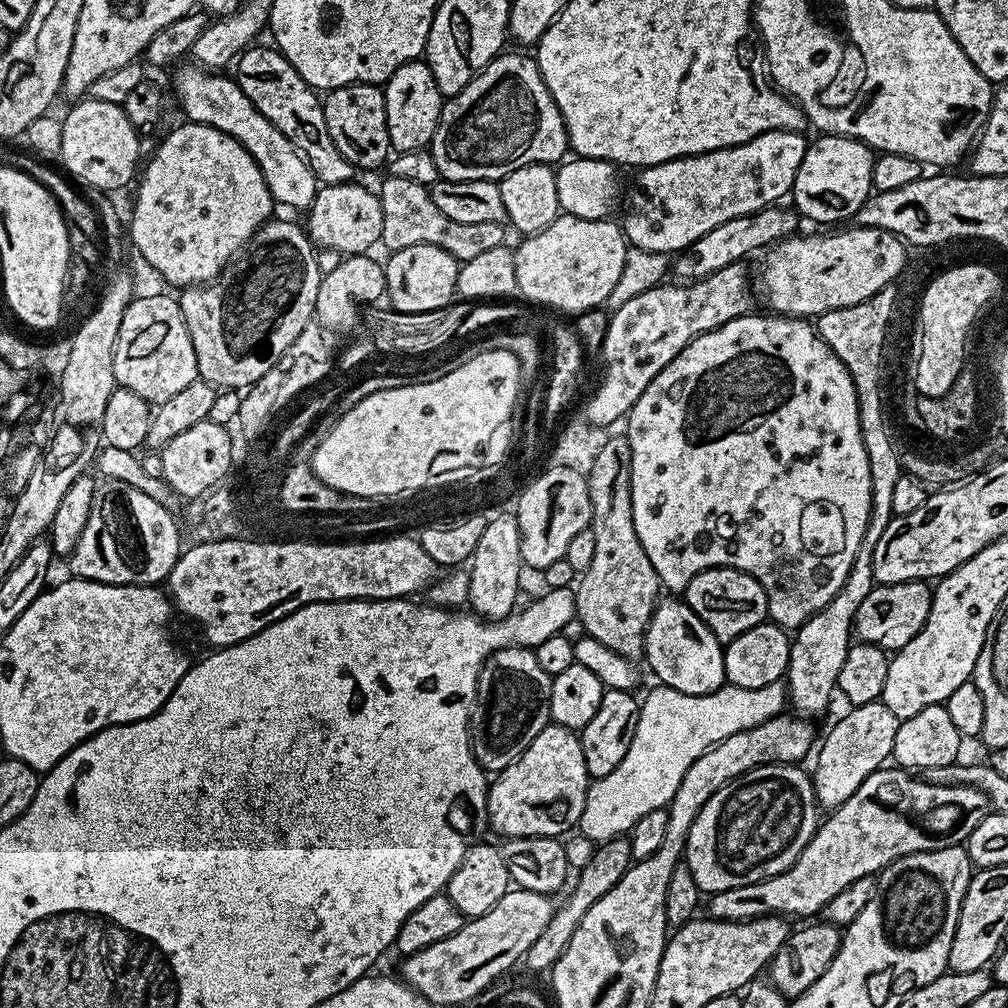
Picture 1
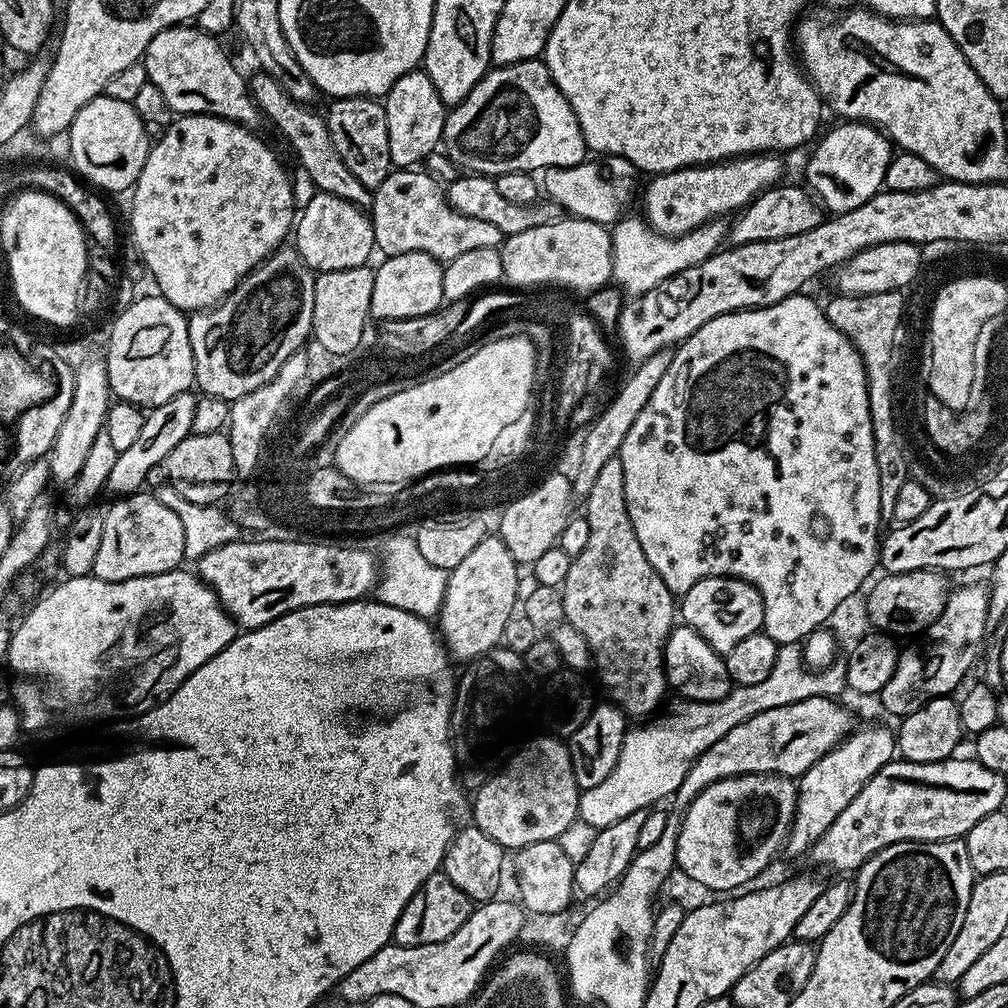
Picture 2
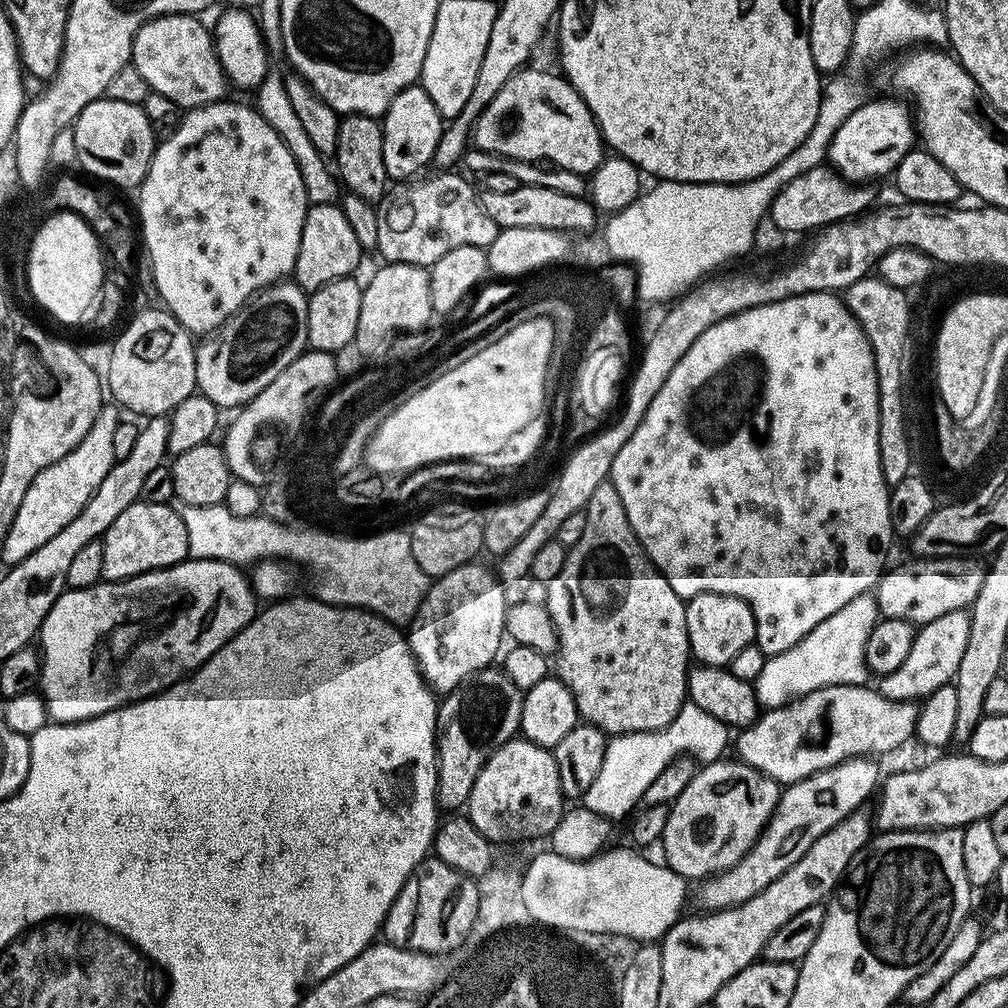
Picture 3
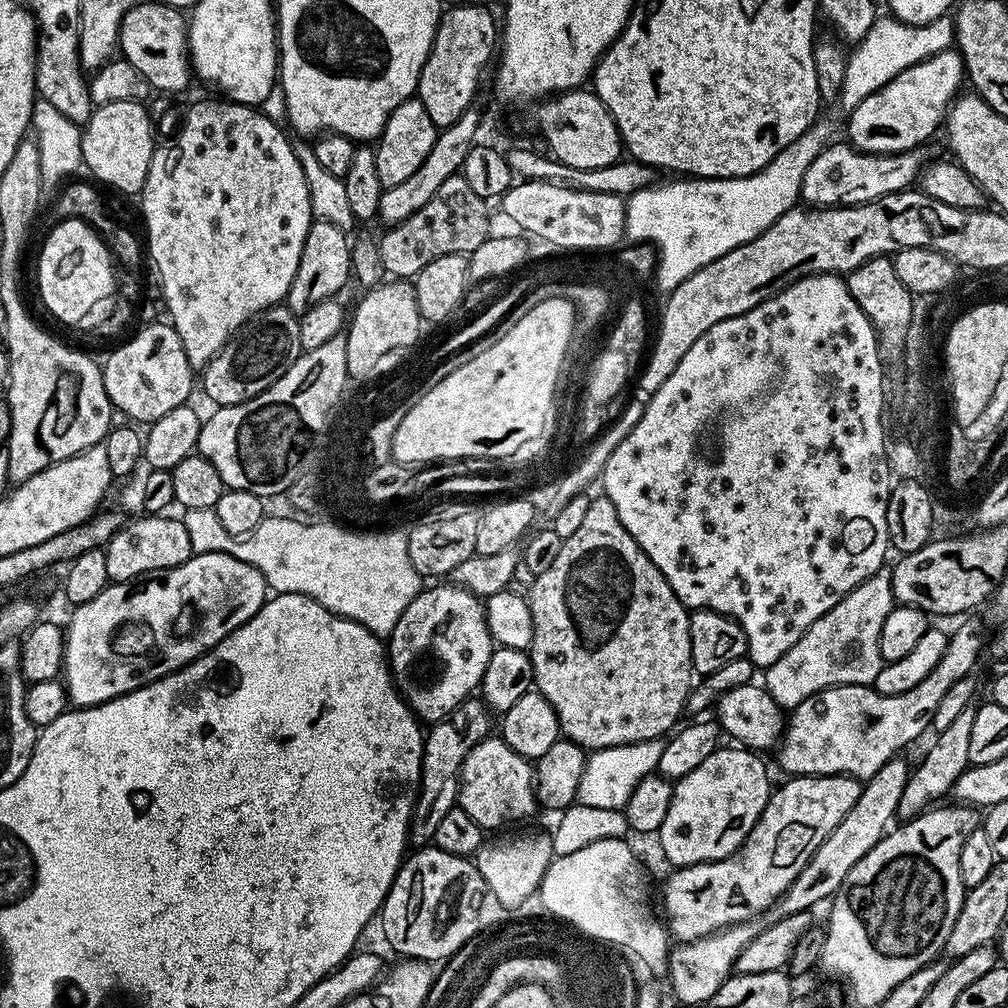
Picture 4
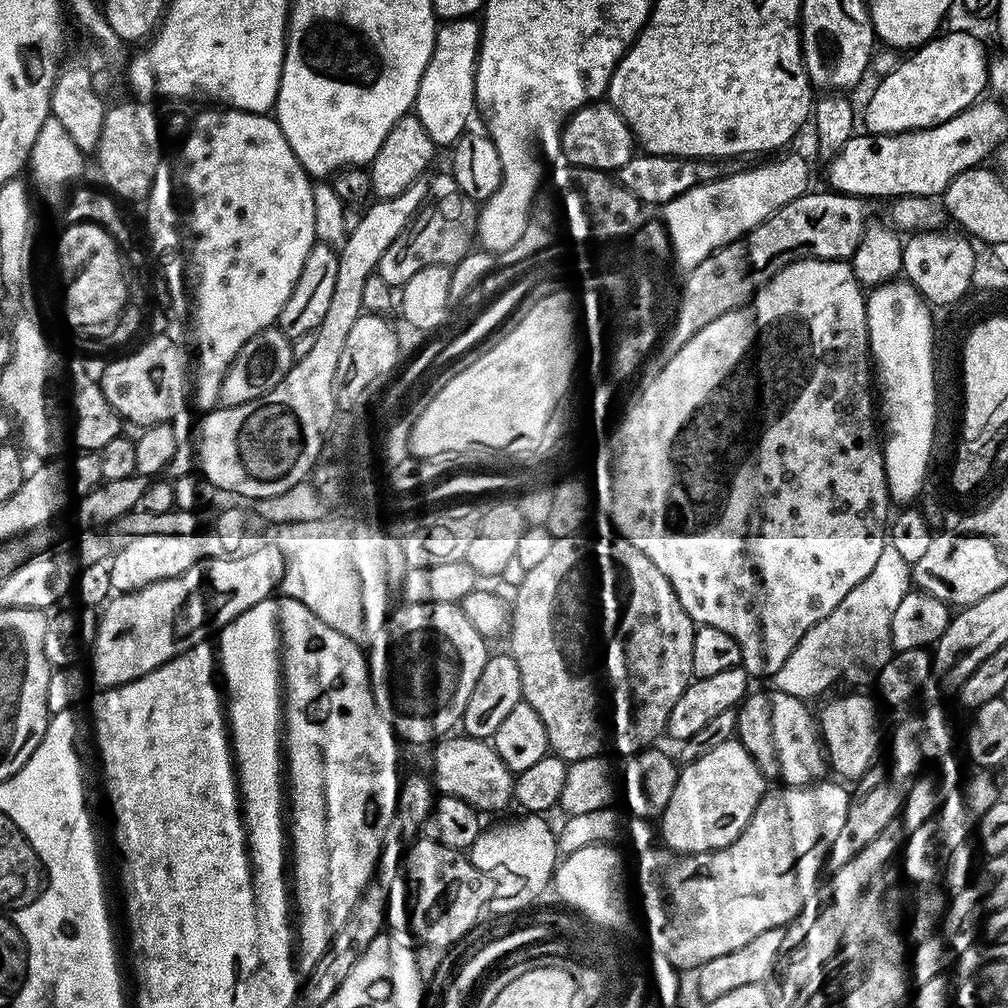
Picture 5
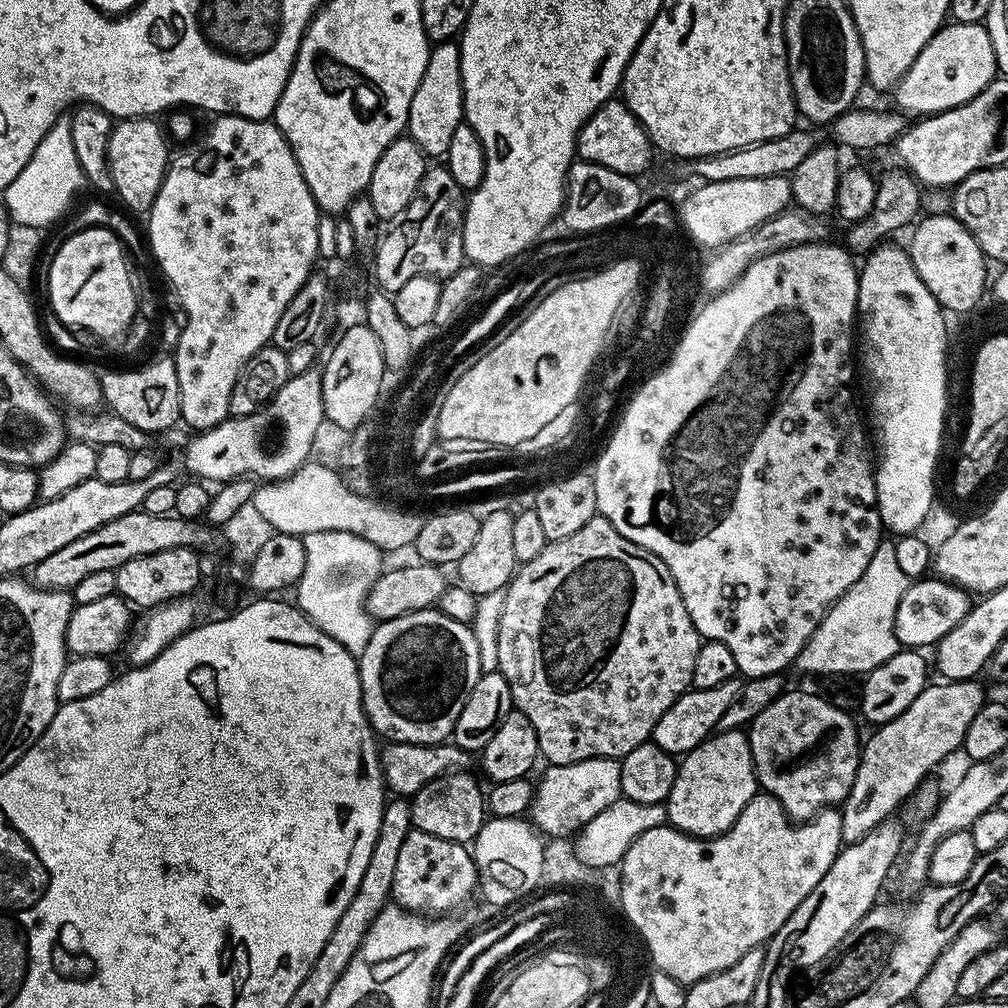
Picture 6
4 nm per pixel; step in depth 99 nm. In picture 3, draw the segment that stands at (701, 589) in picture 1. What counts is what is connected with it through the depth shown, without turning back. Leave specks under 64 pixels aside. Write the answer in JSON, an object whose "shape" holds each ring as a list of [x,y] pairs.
{"shape":[[[703,592],[685,603],[688,651],[697,665],[709,668],[728,668],[741,650],[756,639],[756,623],[750,606],[742,598],[730,594]]]}

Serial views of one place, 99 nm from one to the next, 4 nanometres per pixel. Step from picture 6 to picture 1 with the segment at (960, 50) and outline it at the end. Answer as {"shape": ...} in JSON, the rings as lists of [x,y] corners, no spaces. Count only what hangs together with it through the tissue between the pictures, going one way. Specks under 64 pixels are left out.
{"shape":[[[820,134],[817,137],[816,141],[813,139],[809,143],[802,158],[802,166],[798,166],[790,200],[796,203],[795,211],[803,219],[805,216],[816,224],[836,226],[841,222],[851,221],[858,209],[873,195],[872,171],[876,156],[867,144],[849,136]]]}

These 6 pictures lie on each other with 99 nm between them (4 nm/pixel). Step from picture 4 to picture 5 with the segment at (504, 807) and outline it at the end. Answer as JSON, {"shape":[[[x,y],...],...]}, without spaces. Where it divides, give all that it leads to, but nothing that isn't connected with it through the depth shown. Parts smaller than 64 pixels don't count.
{"shape":[[[452,734],[435,741],[432,750],[430,779],[433,789],[439,795],[462,798],[462,802],[474,806],[481,814],[500,812],[507,804],[513,803],[514,774],[508,769],[506,762],[498,758],[489,741],[470,738],[463,734]]]}

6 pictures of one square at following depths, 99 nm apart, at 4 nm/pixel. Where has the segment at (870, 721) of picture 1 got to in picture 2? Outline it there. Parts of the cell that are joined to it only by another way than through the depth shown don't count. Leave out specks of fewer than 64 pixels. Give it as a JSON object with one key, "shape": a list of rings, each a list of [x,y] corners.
{"shape":[[[864,728],[861,732],[855,732],[841,740],[838,747],[818,758],[818,762],[814,762],[814,766],[810,766],[810,770],[799,777],[796,817],[792,819],[792,829],[788,831],[787,851],[807,853],[818,837],[831,826],[834,818],[838,818],[838,814],[842,814],[842,810],[850,806],[858,790],[862,790],[862,786],[866,786],[866,782],[870,782],[870,778],[874,778],[874,774],[878,774],[878,770],[882,770],[882,766],[886,766],[897,755],[898,740],[893,729],[891,732],[888,728]]]}

